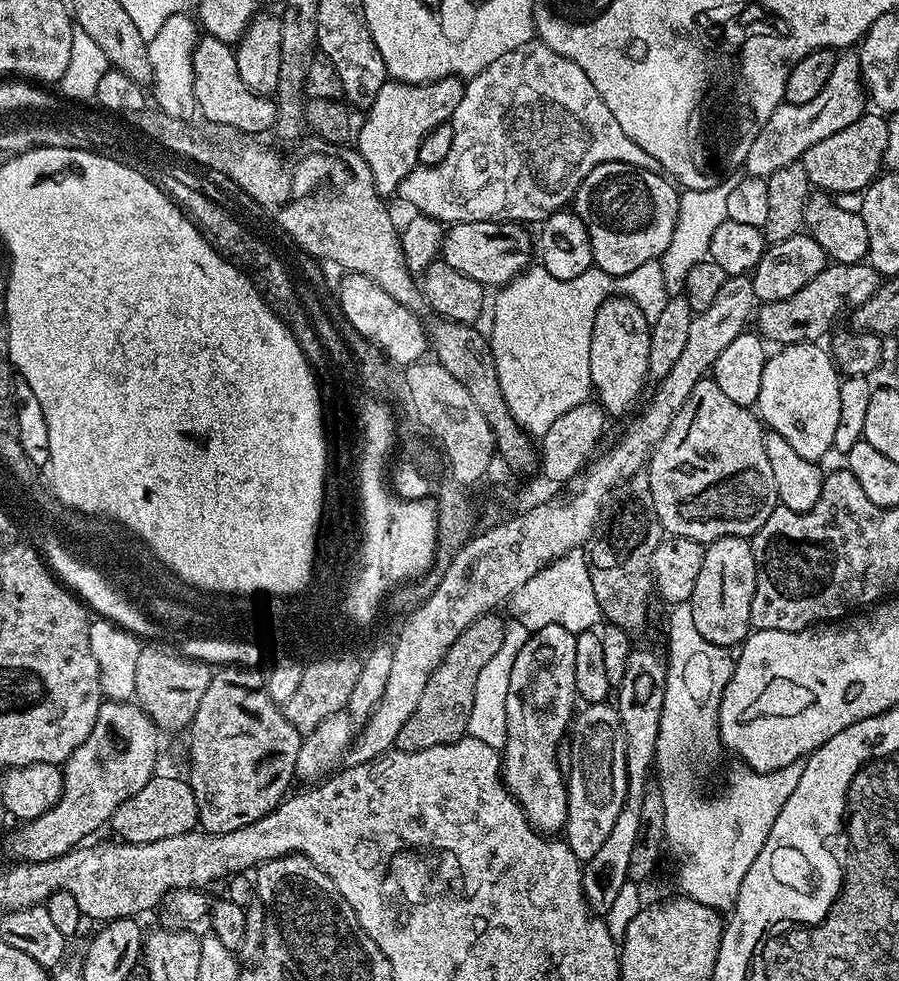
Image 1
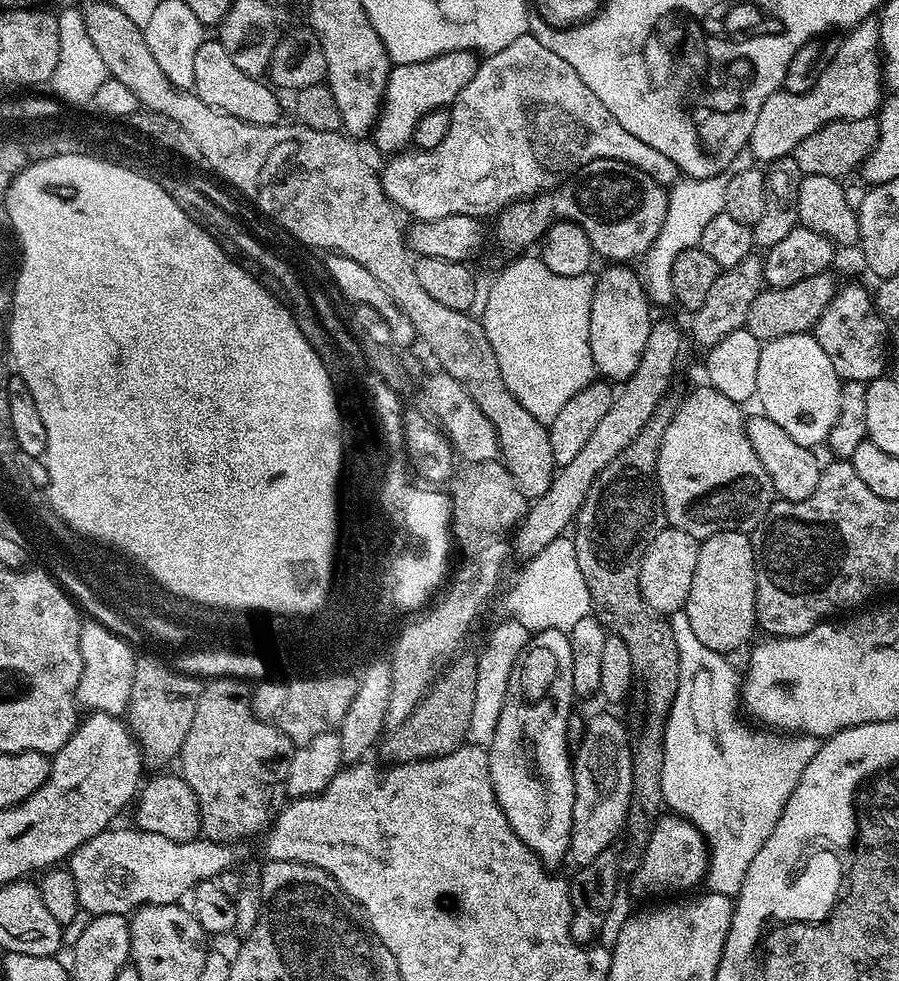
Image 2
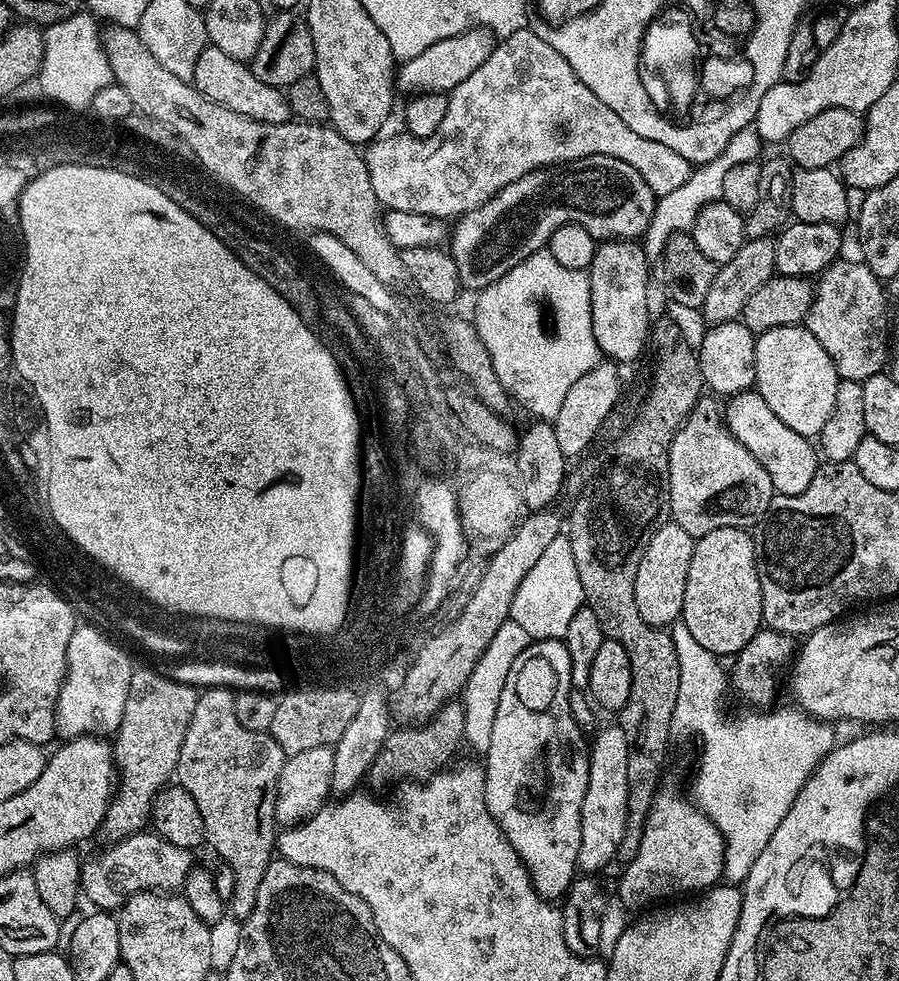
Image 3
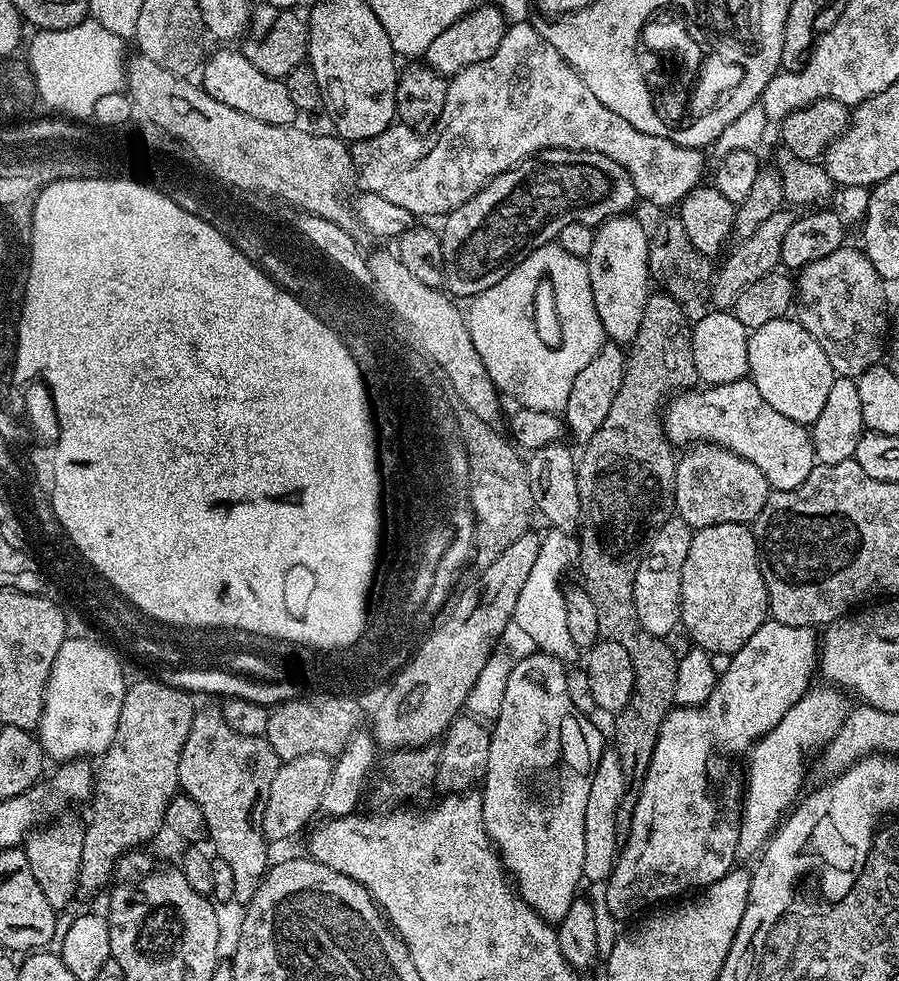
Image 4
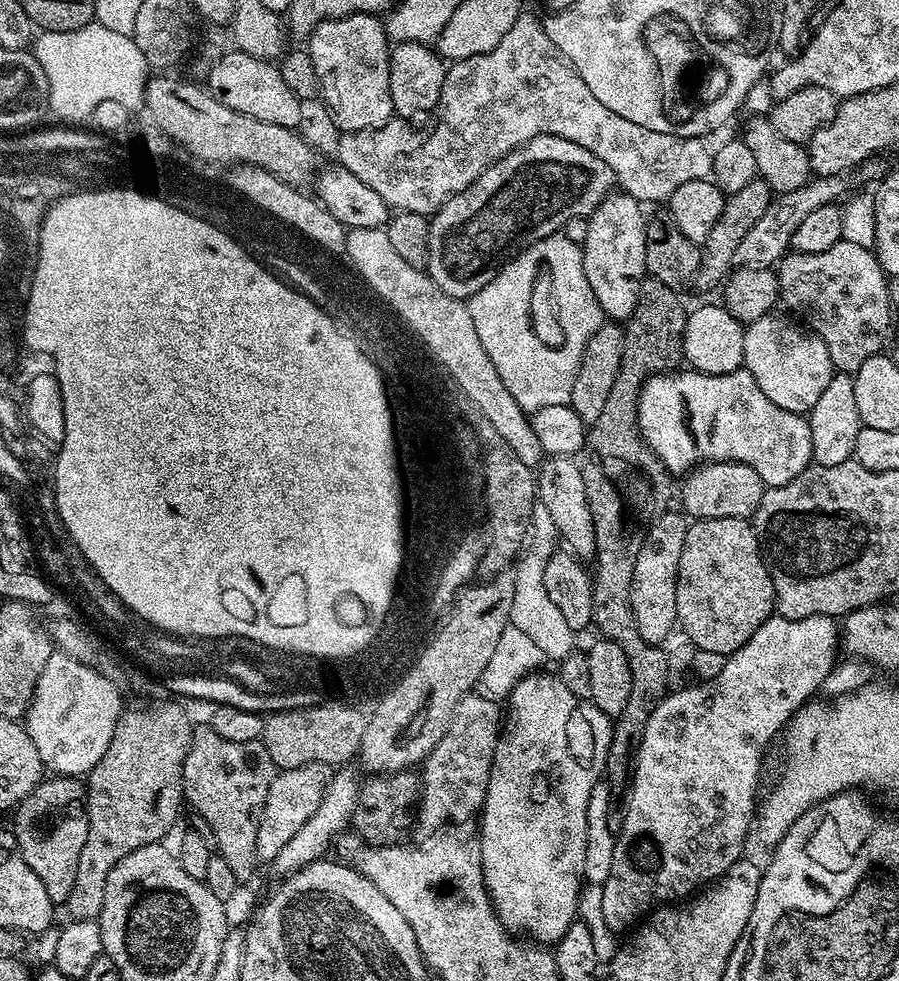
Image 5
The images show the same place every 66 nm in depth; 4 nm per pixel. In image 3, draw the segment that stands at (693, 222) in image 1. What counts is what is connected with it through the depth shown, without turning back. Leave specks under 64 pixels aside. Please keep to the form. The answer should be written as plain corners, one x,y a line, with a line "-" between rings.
749,126
738,130
738,134
734,134
734,138
730,138
726,150
722,150
722,154
718,158
699,165
692,171
690,178
686,182
682,182
682,186
678,186
678,190
670,190
670,194
657,199
654,214
650,218
650,226
644,231
642,237
644,254
649,261
659,261
668,239
679,232
688,232
696,213
710,201
720,199
722,178
726,178
726,170
732,170
734,166
738,166
742,162
759,161
761,159
760,148
762,149
762,141
756,133
755,127

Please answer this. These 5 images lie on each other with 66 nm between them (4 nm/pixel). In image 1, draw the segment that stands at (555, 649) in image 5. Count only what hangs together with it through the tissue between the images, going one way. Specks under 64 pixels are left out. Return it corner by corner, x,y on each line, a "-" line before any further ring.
583,551
568,552
550,561
545,568
538,570
522,590
512,595
510,601
511,619
522,622
530,630
557,624
567,632
586,632
601,623
602,615
598,597
594,594
594,582
590,578
588,557

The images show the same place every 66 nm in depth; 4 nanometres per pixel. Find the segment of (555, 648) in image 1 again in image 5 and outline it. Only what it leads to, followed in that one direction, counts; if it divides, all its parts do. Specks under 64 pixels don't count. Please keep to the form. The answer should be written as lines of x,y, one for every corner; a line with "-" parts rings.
537,670
530,676
523,676
514,686
514,690
506,697
506,715
502,720
500,741
494,750
494,762
490,770
490,782
486,790
484,807
478,817
480,832
480,857
482,858
484,881
489,896
493,900
497,916
509,931
524,930
541,945
552,946
566,934
573,920
577,919
580,906
580,890
585,883
584,863
586,862
586,806
590,806
590,794
596,784
601,783
608,767
608,751
614,731
613,721
602,710
598,710
591,702
582,702
562,684
559,675
547,676
544,670

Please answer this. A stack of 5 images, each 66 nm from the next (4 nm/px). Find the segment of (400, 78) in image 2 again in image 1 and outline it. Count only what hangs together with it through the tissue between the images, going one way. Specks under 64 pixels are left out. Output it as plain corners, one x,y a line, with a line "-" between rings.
443,76
428,84
401,84
400,81
387,79
378,90
378,98
367,108
368,121
359,125
354,136
355,147
366,158
370,174
374,176
374,186
381,196
391,197
403,180
420,164
418,148
438,126
451,121
458,102
462,102
465,81
458,76

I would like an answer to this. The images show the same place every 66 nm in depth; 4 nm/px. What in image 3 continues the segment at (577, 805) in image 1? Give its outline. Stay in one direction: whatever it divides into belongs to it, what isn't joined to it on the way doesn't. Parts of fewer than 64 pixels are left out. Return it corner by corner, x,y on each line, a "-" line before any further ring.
618,726
604,728
592,740
592,749
587,749
588,781
586,782
586,798
582,798
581,842
578,845
577,869
584,874
600,874
604,867
616,859
618,842
622,842
622,830
626,830
626,798
628,797
628,779
626,766
628,765
628,743
626,734

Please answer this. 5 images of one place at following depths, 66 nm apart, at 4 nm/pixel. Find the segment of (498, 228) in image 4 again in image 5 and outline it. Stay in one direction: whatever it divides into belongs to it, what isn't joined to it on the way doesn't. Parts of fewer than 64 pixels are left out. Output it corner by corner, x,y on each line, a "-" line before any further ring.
536,136
530,142
520,145
520,147
515,148
510,154
506,154
498,162
494,162
473,184
466,186
466,190
453,194
439,210
432,213
428,221
428,229
430,230
428,263
426,265
428,277
446,294
450,294
452,299
467,301
469,296
478,294
478,290
482,290
482,286
489,284
502,271
504,265
513,256
517,256
522,249
529,248
531,244
538,243
542,238
557,235
563,229
564,224
570,222
570,218
578,218
579,216
587,218
591,216
594,209
607,196
613,195
617,184
618,181
614,170
610,170
610,166
606,166
606,162
602,162
602,158
598,158
598,154
590,154
590,150
586,150
586,146
578,146
578,142
570,142
566,138
558,138
557,136

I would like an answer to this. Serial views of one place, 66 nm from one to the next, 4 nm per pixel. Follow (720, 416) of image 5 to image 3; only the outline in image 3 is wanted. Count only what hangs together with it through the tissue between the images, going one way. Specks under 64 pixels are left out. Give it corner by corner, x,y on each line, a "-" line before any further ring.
749,390
731,397
723,405
722,419
734,438
742,442
742,446
746,446
746,450
750,450
758,462
762,462
766,474
770,474
773,493
793,496
802,494
802,490
810,486
818,467
817,445
809,437
798,434
798,430
790,430
790,426
786,426
786,422
782,422
782,418
778,418
770,406
766,406
759,392

